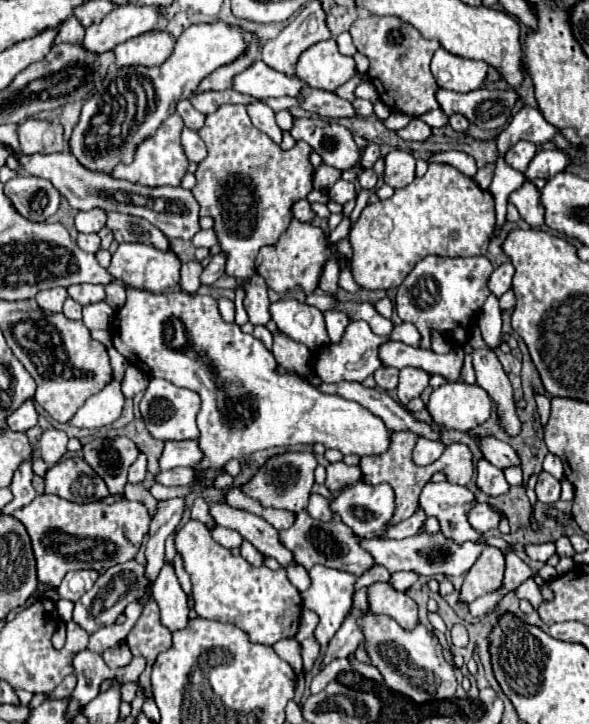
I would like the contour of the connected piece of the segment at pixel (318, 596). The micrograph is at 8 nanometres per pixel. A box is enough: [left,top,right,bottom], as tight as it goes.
[301,566,355,644]

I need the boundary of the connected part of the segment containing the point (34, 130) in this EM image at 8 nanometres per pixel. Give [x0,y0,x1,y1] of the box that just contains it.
[19,120,65,154]

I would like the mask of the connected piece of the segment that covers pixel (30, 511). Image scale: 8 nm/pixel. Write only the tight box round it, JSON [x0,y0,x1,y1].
[13,494,151,602]

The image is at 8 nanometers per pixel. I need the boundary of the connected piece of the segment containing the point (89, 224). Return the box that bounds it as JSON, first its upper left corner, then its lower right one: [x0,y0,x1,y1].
[75,208,107,232]

